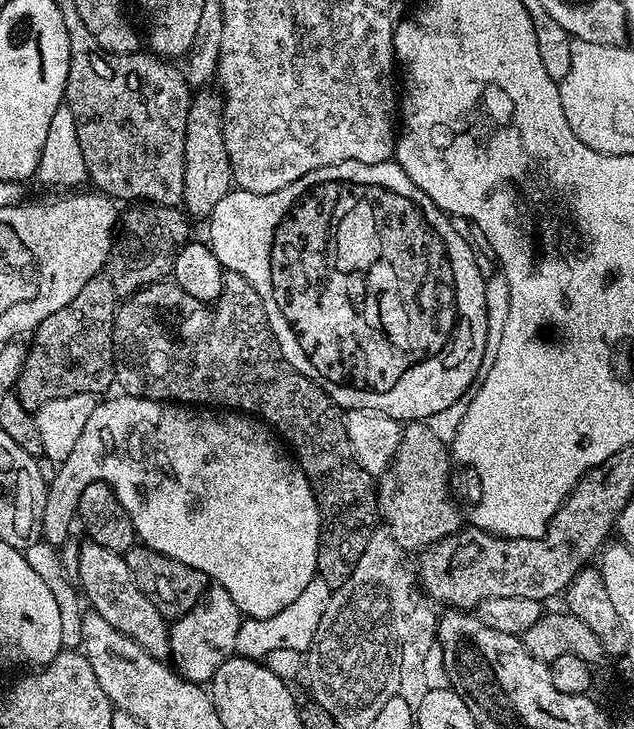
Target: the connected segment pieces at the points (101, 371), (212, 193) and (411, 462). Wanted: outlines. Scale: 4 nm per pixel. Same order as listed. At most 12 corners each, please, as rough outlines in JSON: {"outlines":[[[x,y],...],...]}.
{"outlines":[[[54,310],[16,379],[35,413],[51,397],[114,384],[108,320]],[[193,95],[186,122],[183,211],[211,216],[233,191],[224,102]],[[403,425],[379,519],[416,554],[460,531],[449,445]]]}

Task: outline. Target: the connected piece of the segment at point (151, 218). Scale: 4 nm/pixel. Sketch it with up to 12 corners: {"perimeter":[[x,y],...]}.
{"perimeter":[[145,203],[106,274],[120,298],[167,281],[192,232],[179,207]]}

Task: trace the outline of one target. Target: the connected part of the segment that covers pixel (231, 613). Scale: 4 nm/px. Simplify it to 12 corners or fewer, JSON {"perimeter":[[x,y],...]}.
{"perimeter":[[219,586],[168,630],[179,675],[207,685],[233,655],[242,613]]}

